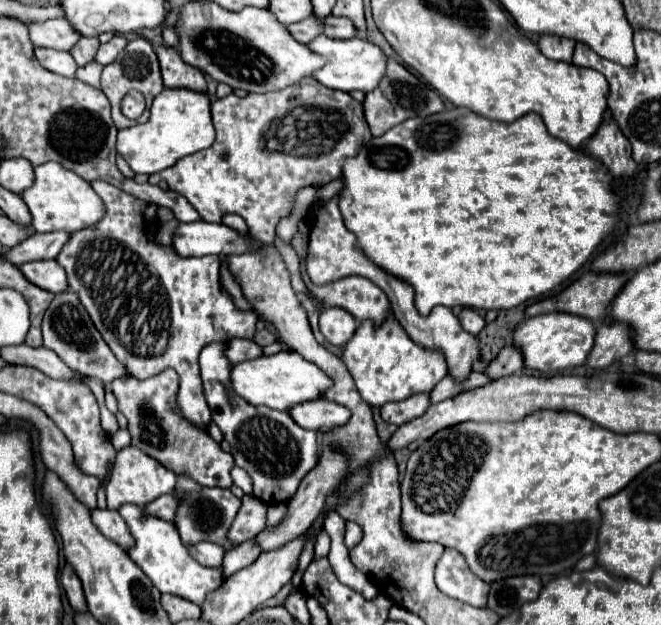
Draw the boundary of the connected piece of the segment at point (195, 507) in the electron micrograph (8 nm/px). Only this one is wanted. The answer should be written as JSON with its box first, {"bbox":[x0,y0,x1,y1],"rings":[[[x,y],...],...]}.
{"bbox":[176,477,242,551],"rings":[[[178,477],[176,489],[194,489],[194,497],[190,501],[182,501],[182,509],[178,509],[178,521],[176,527],[180,531],[180,539],[184,545],[194,545],[198,541],[214,541],[222,545],[226,551],[234,547],[226,537],[230,523],[234,521],[242,501],[230,491],[220,487],[200,487],[198,483],[190,481],[188,477]]]}

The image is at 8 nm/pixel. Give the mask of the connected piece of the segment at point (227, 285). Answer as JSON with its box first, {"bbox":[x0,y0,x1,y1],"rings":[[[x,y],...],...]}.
{"bbox":[220,257,252,309],"rings":[[[222,257],[222,269],[220,269],[220,275],[222,275],[222,285],[224,285],[224,289],[226,289],[228,293],[232,293],[232,297],[234,297],[236,305],[238,305],[240,309],[252,309],[252,307],[248,305],[248,301],[244,299],[244,295],[242,295],[240,287],[236,285],[234,277],[230,275],[230,271],[228,271],[228,267],[226,267],[226,257]]]}

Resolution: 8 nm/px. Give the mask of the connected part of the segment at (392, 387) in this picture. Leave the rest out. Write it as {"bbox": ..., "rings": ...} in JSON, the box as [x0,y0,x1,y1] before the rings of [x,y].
{"bbox":[342,309,448,407],"rings":[[[392,309],[378,327],[372,321],[360,323],[354,337],[344,347],[342,361],[356,381],[362,399],[372,407],[382,407],[388,401],[402,401],[420,391],[432,391],[434,385],[448,373],[442,351],[422,349],[422,345],[406,337],[406,331],[394,317]]]}

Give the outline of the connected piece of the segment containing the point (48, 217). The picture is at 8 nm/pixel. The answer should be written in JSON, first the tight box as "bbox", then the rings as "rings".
{"bbox":[22,163,106,233],"rings":[[[44,163],[34,169],[36,181],[30,189],[22,191],[22,199],[26,201],[30,213],[32,213],[32,227],[38,233],[50,233],[50,231],[80,231],[84,227],[90,227],[98,223],[106,207],[100,201],[100,197],[94,193],[92,185],[78,177],[74,171],[64,169],[58,163]]]}

